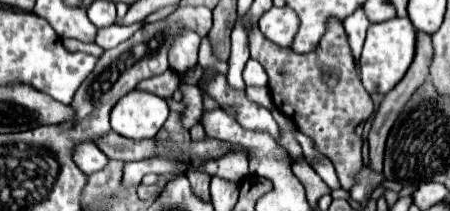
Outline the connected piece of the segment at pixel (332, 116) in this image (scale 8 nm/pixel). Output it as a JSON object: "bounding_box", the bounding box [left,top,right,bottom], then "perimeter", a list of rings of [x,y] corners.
{"bounding_box":[250,21,374,191],"perimeter":[[[330,21],[320,47],[304,55],[286,51],[270,43],[260,33],[260,29],[254,27],[250,31],[250,55],[268,73],[268,89],[276,109],[292,119],[296,129],[308,135],[314,141],[314,147],[334,163],[342,189],[350,191],[356,183],[356,173],[362,169],[362,139],[354,135],[354,129],[374,113],[374,105],[370,95],[362,87],[362,81],[358,79],[342,23]]]}

